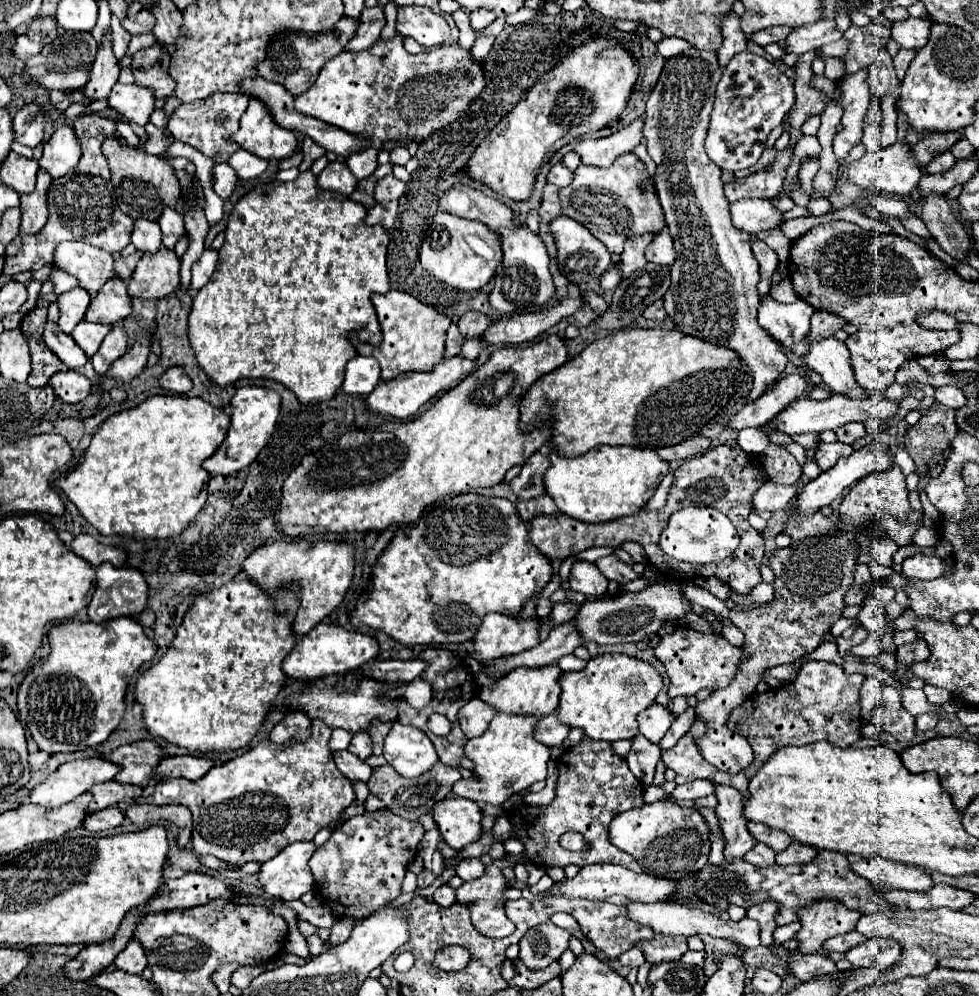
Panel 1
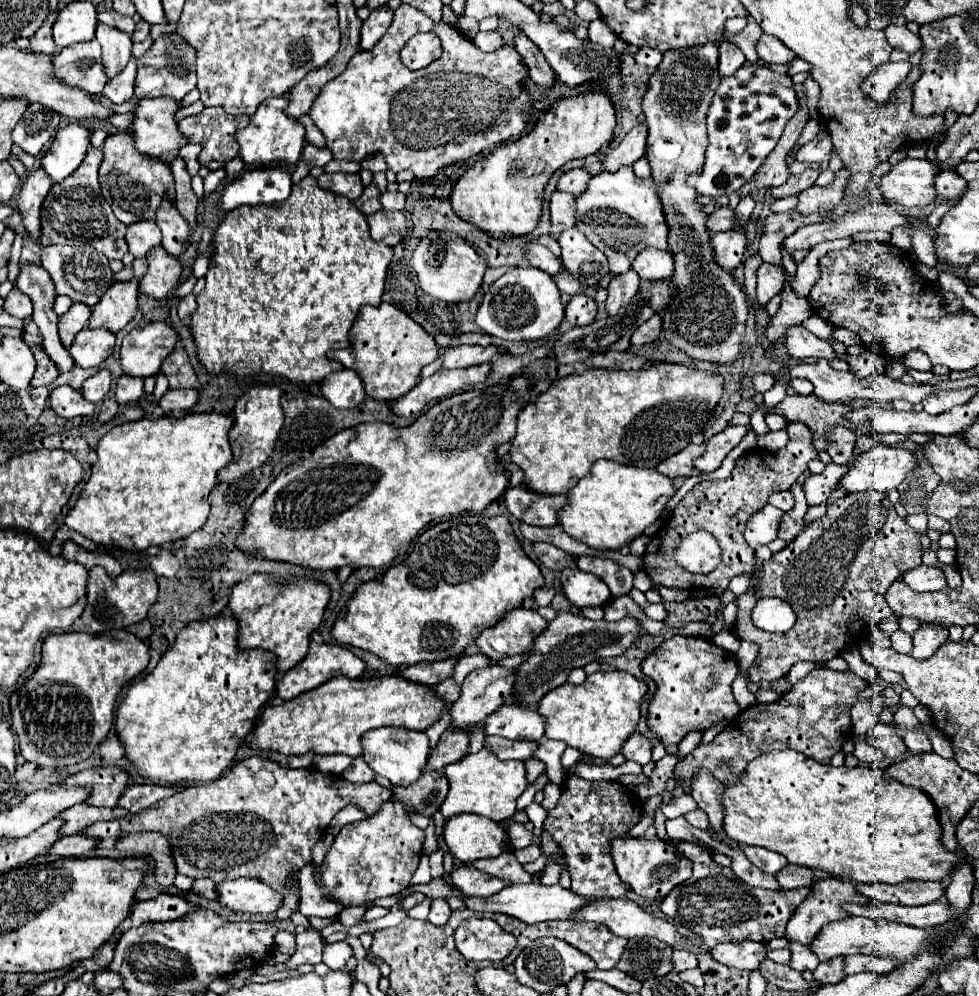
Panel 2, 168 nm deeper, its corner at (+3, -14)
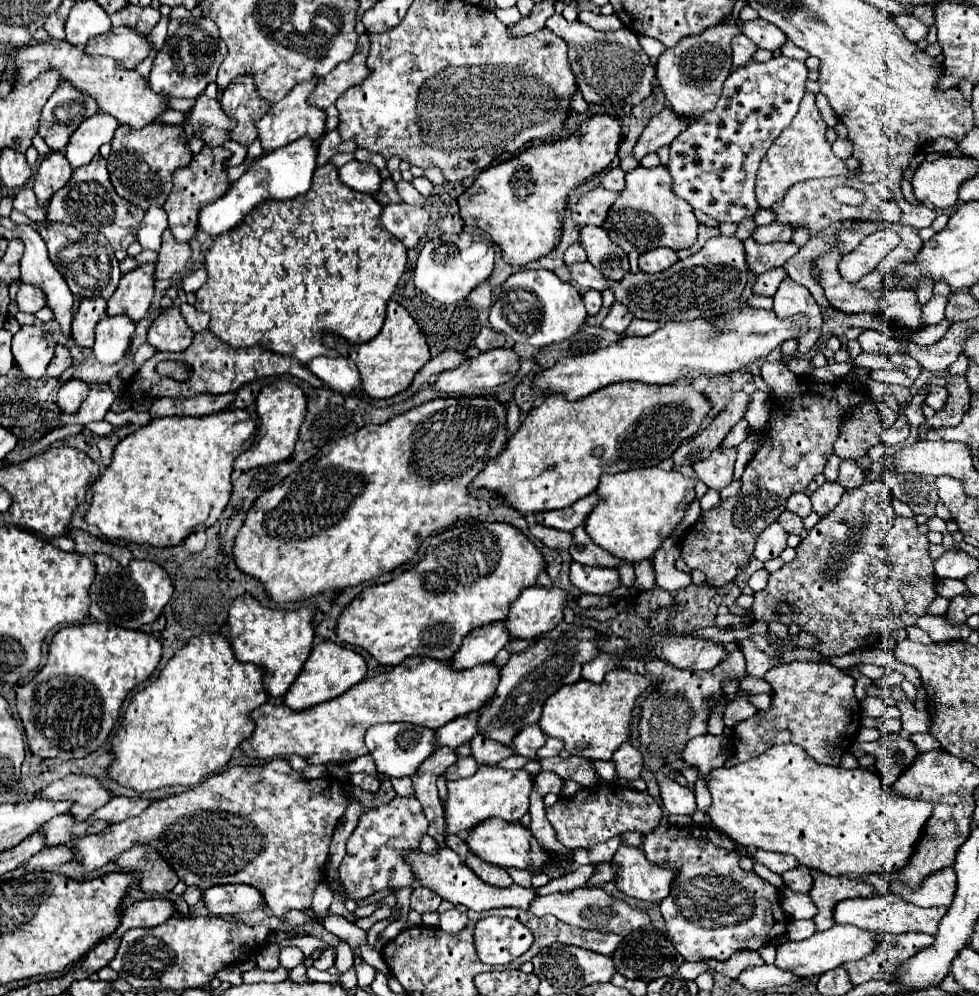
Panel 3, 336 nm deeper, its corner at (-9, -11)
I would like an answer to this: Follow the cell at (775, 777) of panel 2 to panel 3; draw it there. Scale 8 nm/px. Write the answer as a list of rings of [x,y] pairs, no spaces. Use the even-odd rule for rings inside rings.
[[[795,744],[773,746],[765,754],[743,764],[717,768],[713,770],[707,786],[713,796],[707,816],[735,842],[791,854],[811,870],[821,870],[829,876],[849,876],[851,880],[905,868],[911,860],[911,852],[915,852],[915,842],[921,838],[929,814],[933,812],[933,804],[925,800],[921,802],[897,796],[893,790],[885,790],[881,778],[873,770],[845,770],[841,766],[817,764],[801,746]]]

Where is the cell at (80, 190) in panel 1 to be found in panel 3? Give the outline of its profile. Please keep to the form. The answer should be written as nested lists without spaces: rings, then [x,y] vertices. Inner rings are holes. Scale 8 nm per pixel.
[[[97,154],[87,166],[73,170],[73,176],[69,178],[69,182],[57,190],[47,206],[47,224],[69,224],[75,226],[81,232],[89,232],[91,228],[97,228],[101,234],[107,236],[107,240],[111,242],[113,250],[127,250],[135,238],[137,238],[137,228],[141,224],[143,218],[143,210],[137,208],[135,204],[129,204],[129,200],[123,200],[117,196],[111,180],[109,180],[109,172],[107,172],[107,162],[101,154]]]

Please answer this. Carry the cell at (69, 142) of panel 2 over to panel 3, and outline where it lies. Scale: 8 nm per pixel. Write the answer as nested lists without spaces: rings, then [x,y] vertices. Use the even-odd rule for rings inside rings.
[[[101,112],[83,120],[79,124],[79,128],[73,132],[73,136],[65,148],[65,156],[67,156],[69,164],[73,168],[81,168],[81,166],[89,164],[99,154],[99,148],[105,142],[111,142],[117,126],[119,126],[119,122],[113,116],[101,114]]]

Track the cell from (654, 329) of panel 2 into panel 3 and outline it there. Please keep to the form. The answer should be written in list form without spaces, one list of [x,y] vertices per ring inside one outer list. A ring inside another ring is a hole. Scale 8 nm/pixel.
[[[633,320],[627,328],[627,336],[649,336],[659,328],[659,322],[647,322],[647,320]]]

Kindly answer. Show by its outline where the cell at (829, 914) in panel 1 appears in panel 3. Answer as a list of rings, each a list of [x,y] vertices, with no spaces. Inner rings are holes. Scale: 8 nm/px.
[[[813,870],[813,888],[811,888],[811,900],[819,908],[817,916],[813,918],[817,930],[829,930],[833,920],[833,908],[839,900],[845,898],[859,898],[859,896],[873,896],[873,886],[865,884],[863,880],[849,880],[845,876],[829,876],[819,870]]]

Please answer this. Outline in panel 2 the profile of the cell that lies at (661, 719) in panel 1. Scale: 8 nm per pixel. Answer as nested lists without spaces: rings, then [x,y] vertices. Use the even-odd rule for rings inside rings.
[[[633,733],[621,747],[621,753],[627,761],[637,761],[641,765],[651,761],[651,743],[647,737]]]

